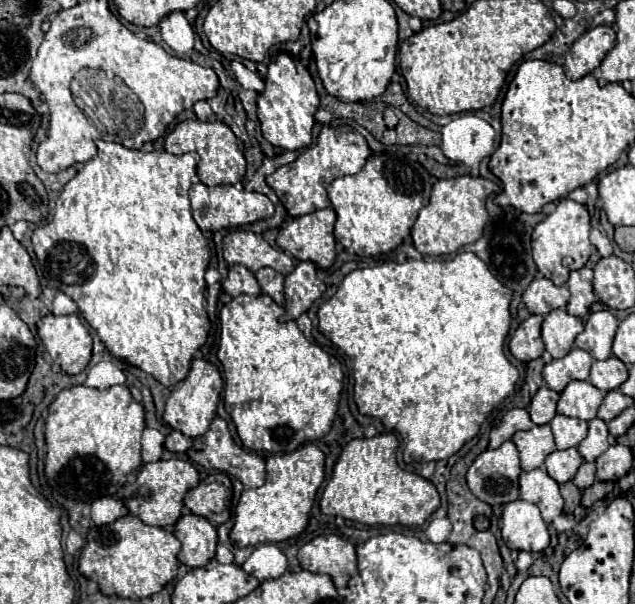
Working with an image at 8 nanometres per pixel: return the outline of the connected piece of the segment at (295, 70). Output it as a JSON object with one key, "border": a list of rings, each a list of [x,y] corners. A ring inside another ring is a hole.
{"border":[[[279,53],[275,59],[269,63],[269,73],[265,79],[265,91],[261,93],[267,103],[257,103],[257,115],[261,121],[261,131],[263,137],[273,143],[275,147],[283,147],[287,151],[297,151],[305,149],[313,143],[311,129],[315,123],[315,111],[319,107],[319,95],[315,91],[315,83],[309,75],[309,71],[303,67],[303,63],[289,55],[289,53]]]}

